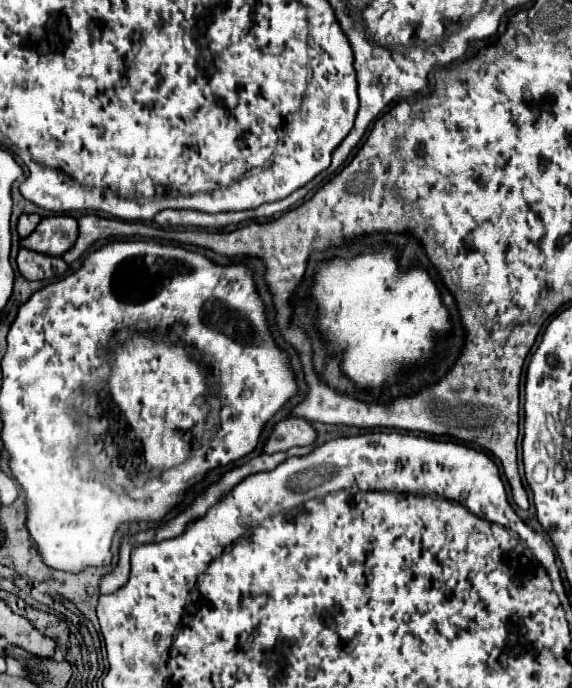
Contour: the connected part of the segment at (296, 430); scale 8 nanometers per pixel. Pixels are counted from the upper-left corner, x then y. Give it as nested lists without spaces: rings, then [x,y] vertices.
[[[287,418],[273,426],[271,434],[265,440],[263,454],[275,454],[285,452],[291,446],[309,446],[315,440],[315,430],[307,420]]]

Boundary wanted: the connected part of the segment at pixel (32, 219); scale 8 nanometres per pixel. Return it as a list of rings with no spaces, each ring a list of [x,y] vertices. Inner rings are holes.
[[[23,214],[23,216],[19,218],[19,224],[17,224],[19,236],[21,236],[21,238],[27,238],[27,234],[31,234],[31,232],[37,228],[39,222],[41,222],[41,216],[37,216],[37,214]]]

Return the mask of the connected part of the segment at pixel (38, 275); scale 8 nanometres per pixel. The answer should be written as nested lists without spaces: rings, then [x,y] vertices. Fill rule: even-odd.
[[[21,248],[17,254],[17,268],[27,280],[55,280],[61,278],[69,266],[63,258]]]

